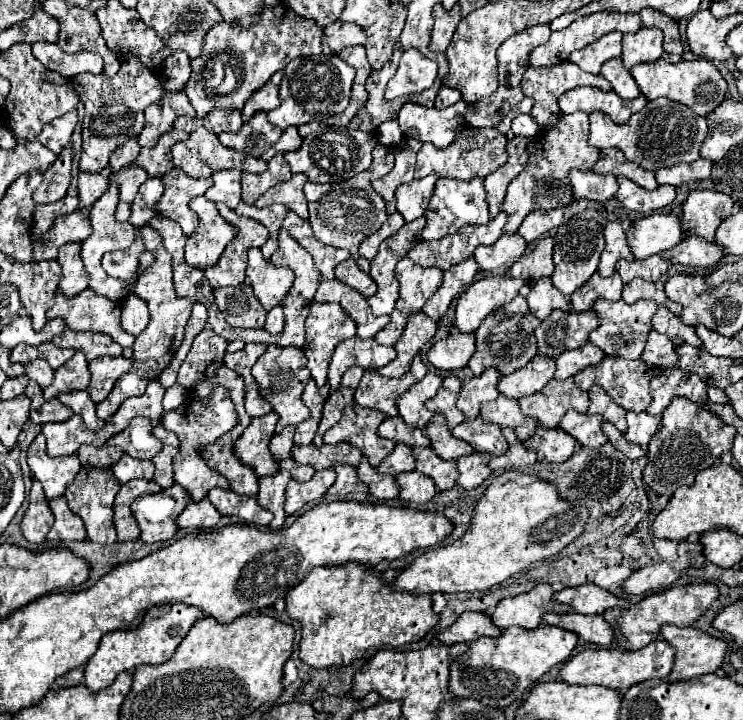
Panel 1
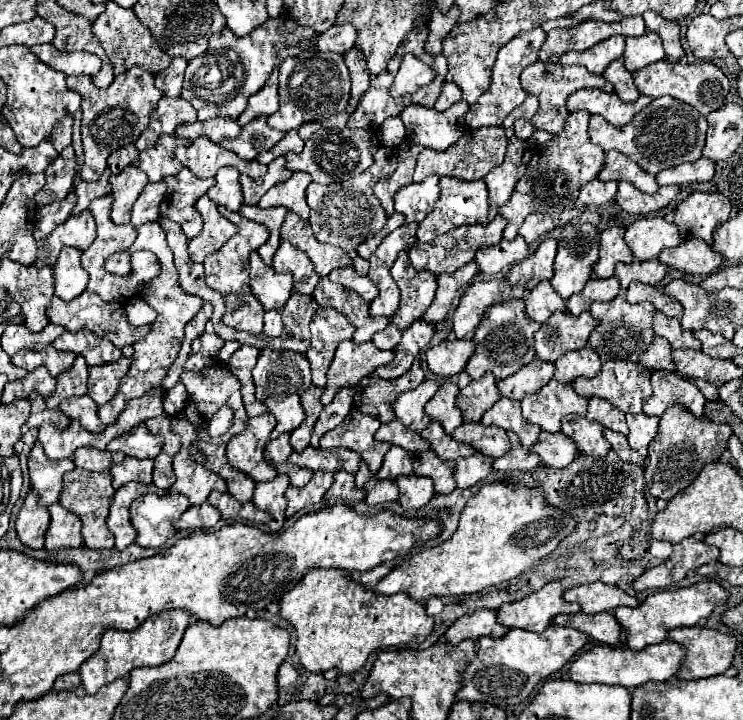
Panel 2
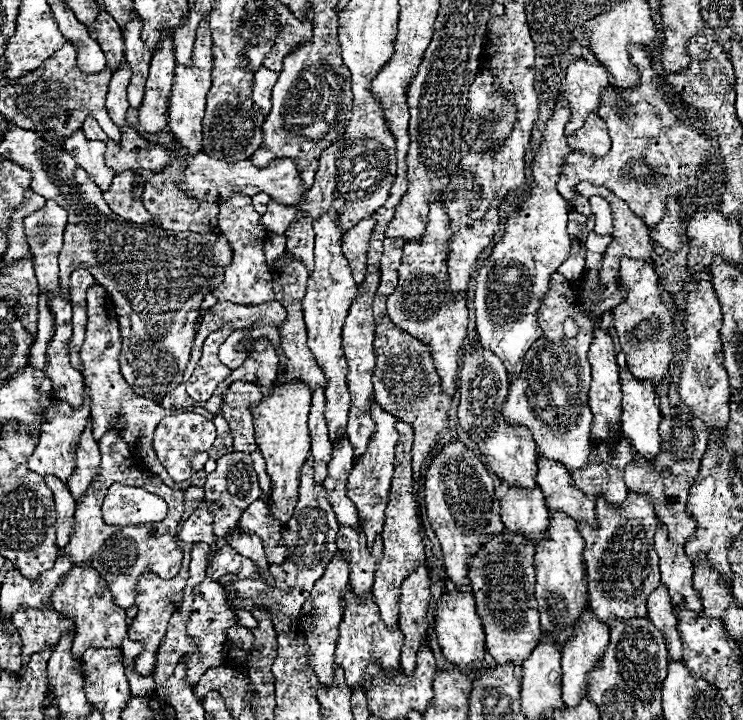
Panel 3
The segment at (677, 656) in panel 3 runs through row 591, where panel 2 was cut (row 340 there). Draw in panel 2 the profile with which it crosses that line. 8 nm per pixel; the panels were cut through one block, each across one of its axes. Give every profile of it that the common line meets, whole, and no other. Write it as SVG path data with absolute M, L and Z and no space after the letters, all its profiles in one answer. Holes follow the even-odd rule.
M658 338L658 342L652 342L652 346L640 356L640 364L648 370L666 370L672 372L672 348L666 340Z

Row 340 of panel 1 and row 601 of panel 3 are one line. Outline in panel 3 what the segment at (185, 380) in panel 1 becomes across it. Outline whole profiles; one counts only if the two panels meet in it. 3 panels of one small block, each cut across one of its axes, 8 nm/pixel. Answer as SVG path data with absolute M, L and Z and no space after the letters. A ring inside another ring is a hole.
M204 580L194 588L194 604L192 604L192 614L188 618L188 636L192 636L196 640L198 652L188 652L180 658L180 662L186 664L186 682L188 684L196 684L198 678L204 674L204 670L208 670L210 666L220 666L222 664L222 646L226 642L226 628L236 624L236 614L230 608L230 604L224 598L224 590L218 582L214 580Z

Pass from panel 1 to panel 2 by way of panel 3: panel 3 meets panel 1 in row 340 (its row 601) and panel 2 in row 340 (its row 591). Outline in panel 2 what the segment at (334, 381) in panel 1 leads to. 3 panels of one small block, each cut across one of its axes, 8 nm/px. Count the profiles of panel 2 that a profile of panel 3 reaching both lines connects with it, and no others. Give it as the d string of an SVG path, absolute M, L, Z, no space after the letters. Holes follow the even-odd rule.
M344 340L338 344L334 360L328 370L328 382L324 386L324 394L320 402L326 406L332 402L340 388L356 388L358 382L374 372L378 366L392 362L394 352L378 350L372 342L356 344L352 340Z

